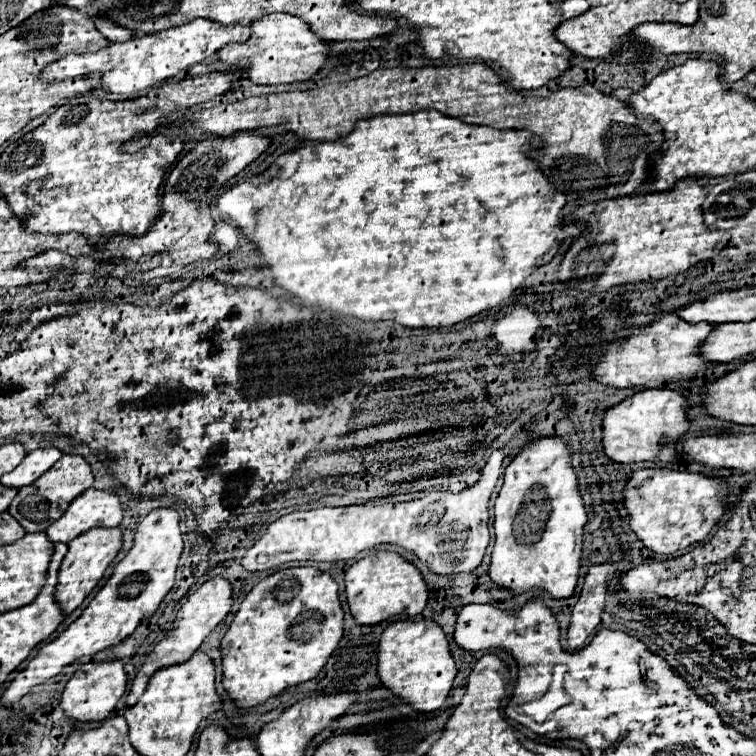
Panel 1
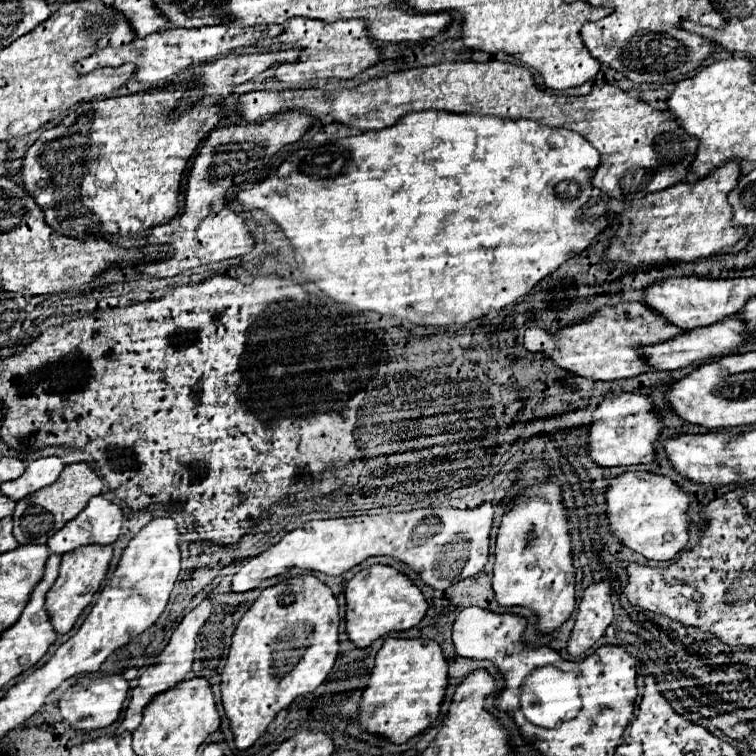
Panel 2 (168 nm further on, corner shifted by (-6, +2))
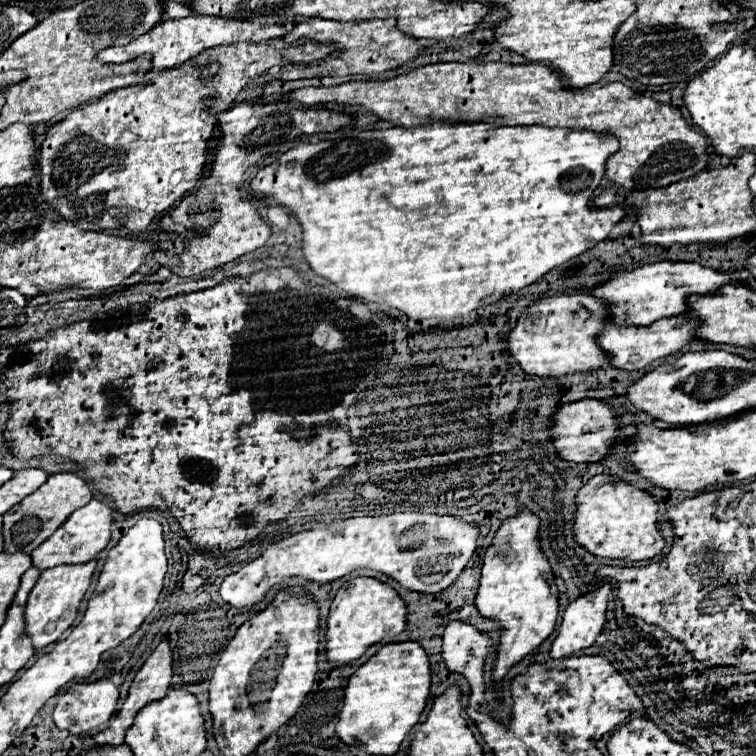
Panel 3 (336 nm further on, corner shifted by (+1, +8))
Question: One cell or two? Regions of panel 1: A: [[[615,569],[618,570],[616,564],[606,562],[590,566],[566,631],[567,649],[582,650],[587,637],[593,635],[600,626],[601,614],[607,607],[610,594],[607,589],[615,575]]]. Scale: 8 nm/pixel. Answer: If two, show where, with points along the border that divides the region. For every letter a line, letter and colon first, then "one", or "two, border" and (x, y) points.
A: one

